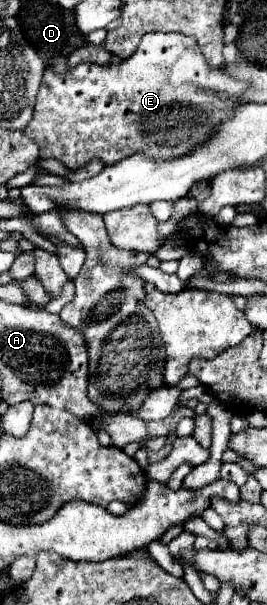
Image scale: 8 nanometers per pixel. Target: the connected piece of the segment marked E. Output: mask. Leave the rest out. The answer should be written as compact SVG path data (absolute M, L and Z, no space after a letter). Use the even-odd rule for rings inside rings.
M151 32L145 34L133 58L127 58L119 64L79 64L77 68L67 70L61 76L47 70L37 94L33 120L25 128L25 134L29 134L29 138L37 142L39 158L61 160L71 170L83 168L93 158L99 158L109 166L137 152L143 152L153 160L173 160L191 154L201 144L205 144L205 140L209 140L217 132L217 126L225 118L229 118L229 114L239 104L243 104L239 102L239 98L247 88L249 82L241 82L229 76L225 66L207 66L193 38L185 34Z

